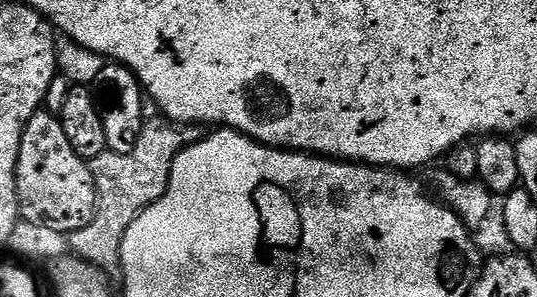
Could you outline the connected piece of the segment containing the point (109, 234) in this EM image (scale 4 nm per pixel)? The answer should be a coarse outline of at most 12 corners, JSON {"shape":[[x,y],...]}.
{"shape":[[142,123],[131,154],[88,161],[97,213],[72,255],[120,273],[131,222],[165,193],[202,129]]}

